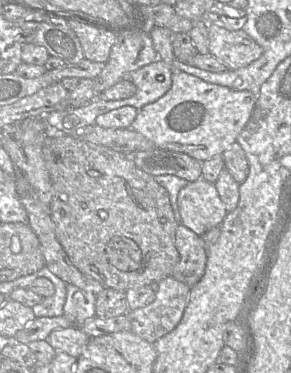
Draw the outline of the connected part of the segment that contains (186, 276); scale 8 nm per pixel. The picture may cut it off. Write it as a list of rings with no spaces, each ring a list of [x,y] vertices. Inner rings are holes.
[[[178,225],[175,233],[175,246],[180,260],[174,267],[172,277],[190,288],[203,277],[207,263],[207,249],[201,236],[184,225]]]

